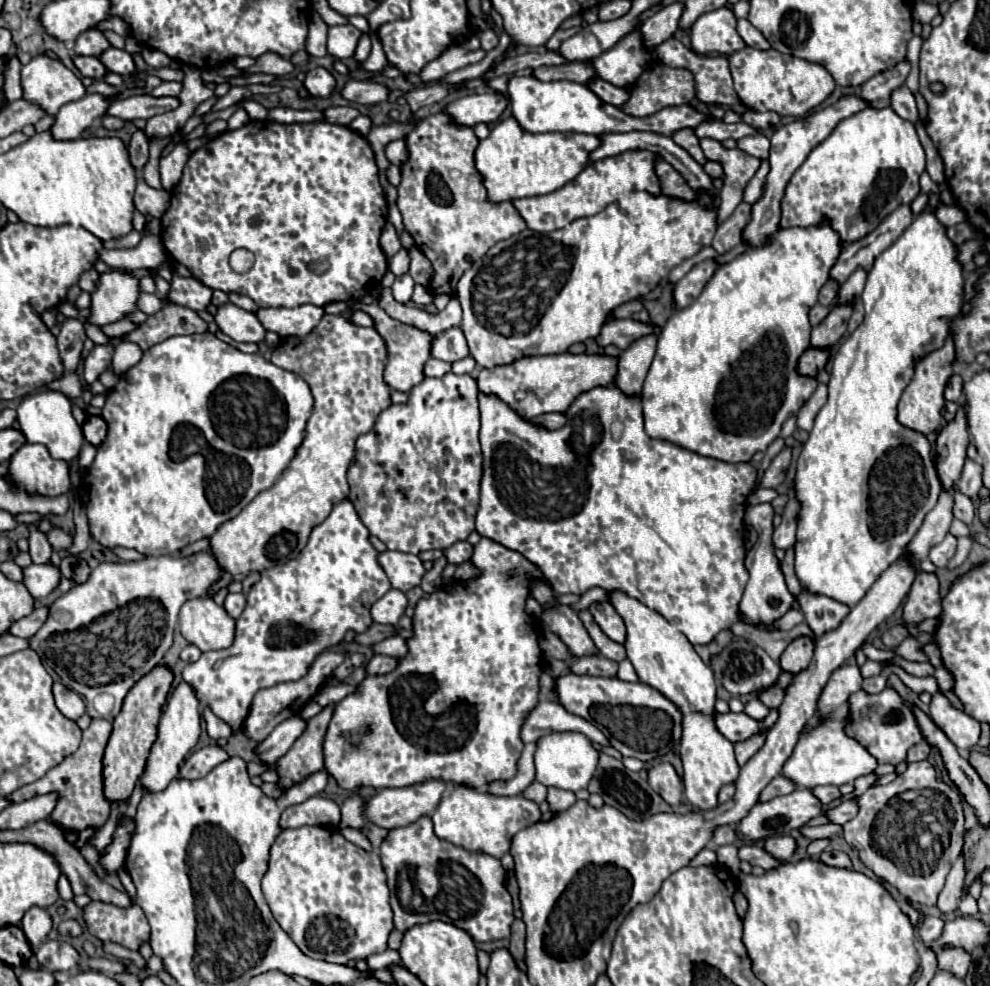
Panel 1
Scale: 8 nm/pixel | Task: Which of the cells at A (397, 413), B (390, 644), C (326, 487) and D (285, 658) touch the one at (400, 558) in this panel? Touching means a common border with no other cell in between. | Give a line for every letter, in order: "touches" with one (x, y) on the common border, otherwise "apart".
A: touches (403, 551)
B: apart
C: apart
D: touches (384, 570)

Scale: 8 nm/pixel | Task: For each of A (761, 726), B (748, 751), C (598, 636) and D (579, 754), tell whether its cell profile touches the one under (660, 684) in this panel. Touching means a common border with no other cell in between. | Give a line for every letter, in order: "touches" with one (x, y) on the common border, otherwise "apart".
A: touches (720, 731)
B: touches (734, 755)
C: touches (625, 651)
D: apart

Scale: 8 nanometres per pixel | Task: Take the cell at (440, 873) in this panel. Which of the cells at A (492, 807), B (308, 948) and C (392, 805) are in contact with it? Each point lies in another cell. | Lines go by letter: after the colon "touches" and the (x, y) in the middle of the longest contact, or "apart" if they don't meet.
A: touches (459, 845)
B: touches (388, 888)
C: touches (410, 823)

